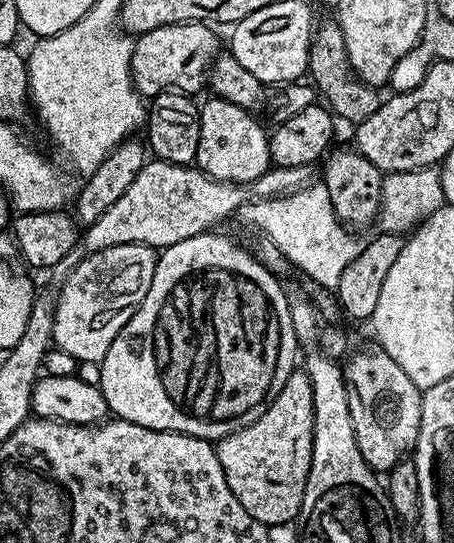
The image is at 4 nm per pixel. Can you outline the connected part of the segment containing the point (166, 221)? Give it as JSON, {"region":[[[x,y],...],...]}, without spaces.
{"region":[[[151,159],[136,174],[132,186],[120,194],[119,200],[96,222],[85,225],[78,243],[56,266],[49,269],[48,276],[54,286],[61,286],[68,274],[82,259],[92,252],[125,244],[147,244],[149,248],[161,250],[184,238],[192,238],[201,232],[211,231],[221,220],[233,217],[238,207],[248,200],[247,189],[240,184],[223,184],[214,180],[194,166],[170,164],[166,160]]]}

